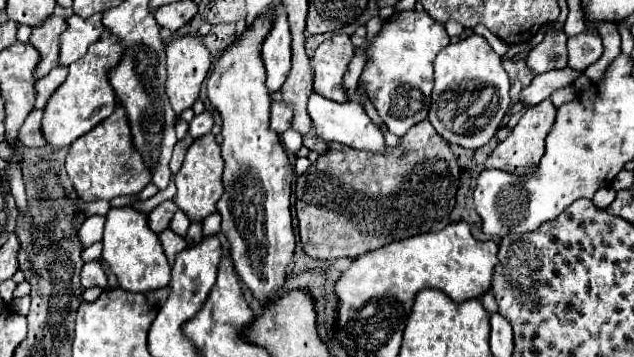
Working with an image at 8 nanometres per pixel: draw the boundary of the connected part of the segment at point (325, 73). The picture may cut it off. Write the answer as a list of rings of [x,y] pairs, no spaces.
[[[338,34],[322,42],[316,48],[314,58],[310,60],[314,70],[314,90],[330,100],[346,102],[348,92],[342,86],[352,56],[354,56],[354,46],[346,34]]]

